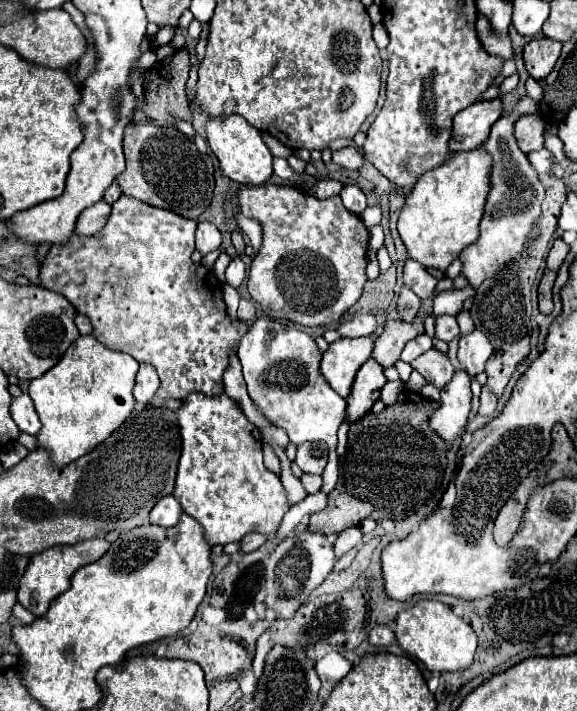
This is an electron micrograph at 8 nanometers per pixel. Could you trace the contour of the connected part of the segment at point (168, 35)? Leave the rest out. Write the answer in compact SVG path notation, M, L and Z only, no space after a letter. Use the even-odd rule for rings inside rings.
M161 27L159 33L157 33L155 39L153 39L153 47L159 47L159 45L165 45L165 43L171 43L173 35L175 35L175 29L171 29L171 27Z

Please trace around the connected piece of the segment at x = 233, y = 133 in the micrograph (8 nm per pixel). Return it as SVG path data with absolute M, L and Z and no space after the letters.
M231 115L225 119L221 117L209 119L205 131L207 131L207 143L211 151L217 155L223 175L245 185L263 185L269 181L269 177L273 175L273 155L263 143L261 133L253 125L249 125L243 117Z

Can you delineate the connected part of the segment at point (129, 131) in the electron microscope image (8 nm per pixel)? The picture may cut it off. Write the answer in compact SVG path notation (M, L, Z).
M153 121L129 123L125 127L123 147L127 169L117 177L123 195L137 197L187 219L197 219L209 207L215 187L213 163L211 157L201 153L187 135L175 127L159 127Z

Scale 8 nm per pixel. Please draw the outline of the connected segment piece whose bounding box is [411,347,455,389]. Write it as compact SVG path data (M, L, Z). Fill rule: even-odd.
M435 347L429 349L427 353L419 355L413 363L413 369L417 369L429 383L433 383L437 389L445 387L451 381L451 375L455 373L449 357Z

